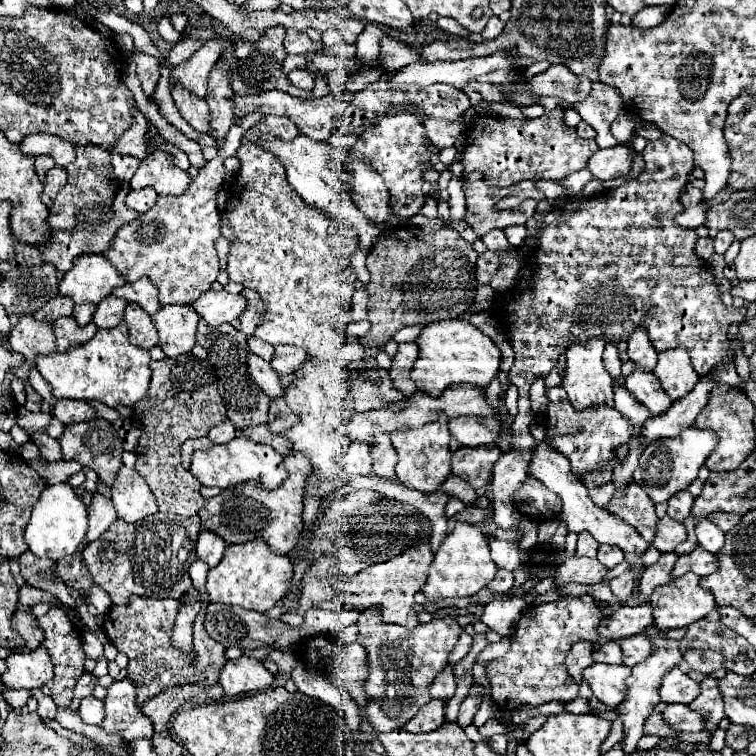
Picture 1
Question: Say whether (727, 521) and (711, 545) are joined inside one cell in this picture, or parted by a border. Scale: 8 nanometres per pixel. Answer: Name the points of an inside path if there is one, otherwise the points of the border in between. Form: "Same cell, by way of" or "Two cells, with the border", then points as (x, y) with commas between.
Two cells, with the border (709, 517), (726, 533)

